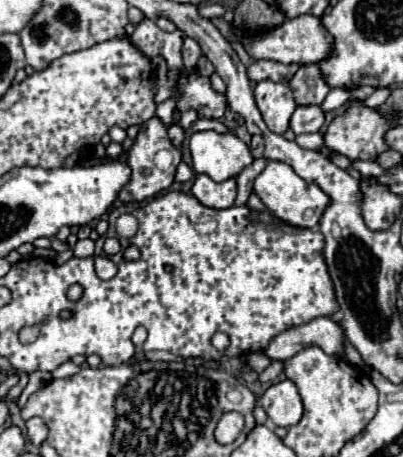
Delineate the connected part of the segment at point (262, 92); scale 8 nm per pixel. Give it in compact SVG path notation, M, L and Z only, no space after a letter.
M261 81L255 87L255 103L265 123L289 123L295 111L295 99L285 83Z

